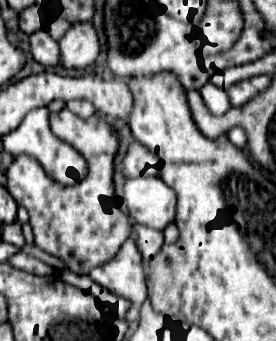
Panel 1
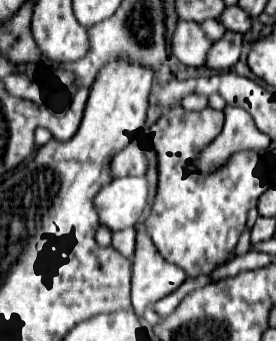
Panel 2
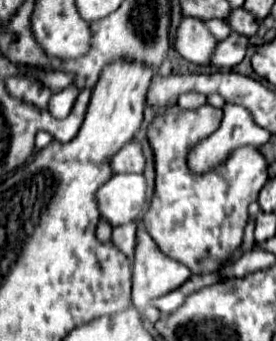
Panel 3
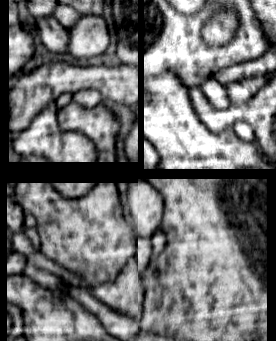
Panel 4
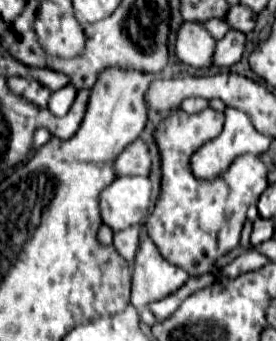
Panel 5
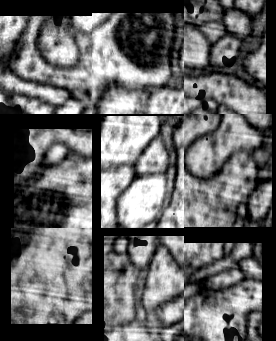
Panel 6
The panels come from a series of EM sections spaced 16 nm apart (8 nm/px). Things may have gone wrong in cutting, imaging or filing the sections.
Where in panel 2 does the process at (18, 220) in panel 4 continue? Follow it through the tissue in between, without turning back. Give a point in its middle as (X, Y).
(269, 203)

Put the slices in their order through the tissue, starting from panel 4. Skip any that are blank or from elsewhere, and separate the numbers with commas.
4, 6, 1, 5, 3, 2

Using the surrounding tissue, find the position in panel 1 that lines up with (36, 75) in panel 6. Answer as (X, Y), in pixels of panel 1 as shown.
(243, 56)

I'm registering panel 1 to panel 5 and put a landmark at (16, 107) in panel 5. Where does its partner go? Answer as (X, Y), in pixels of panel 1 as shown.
(263, 105)

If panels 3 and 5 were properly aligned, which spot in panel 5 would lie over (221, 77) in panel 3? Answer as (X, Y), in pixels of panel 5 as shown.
(220, 79)

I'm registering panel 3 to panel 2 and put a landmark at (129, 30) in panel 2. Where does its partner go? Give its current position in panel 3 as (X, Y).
(134, 23)

